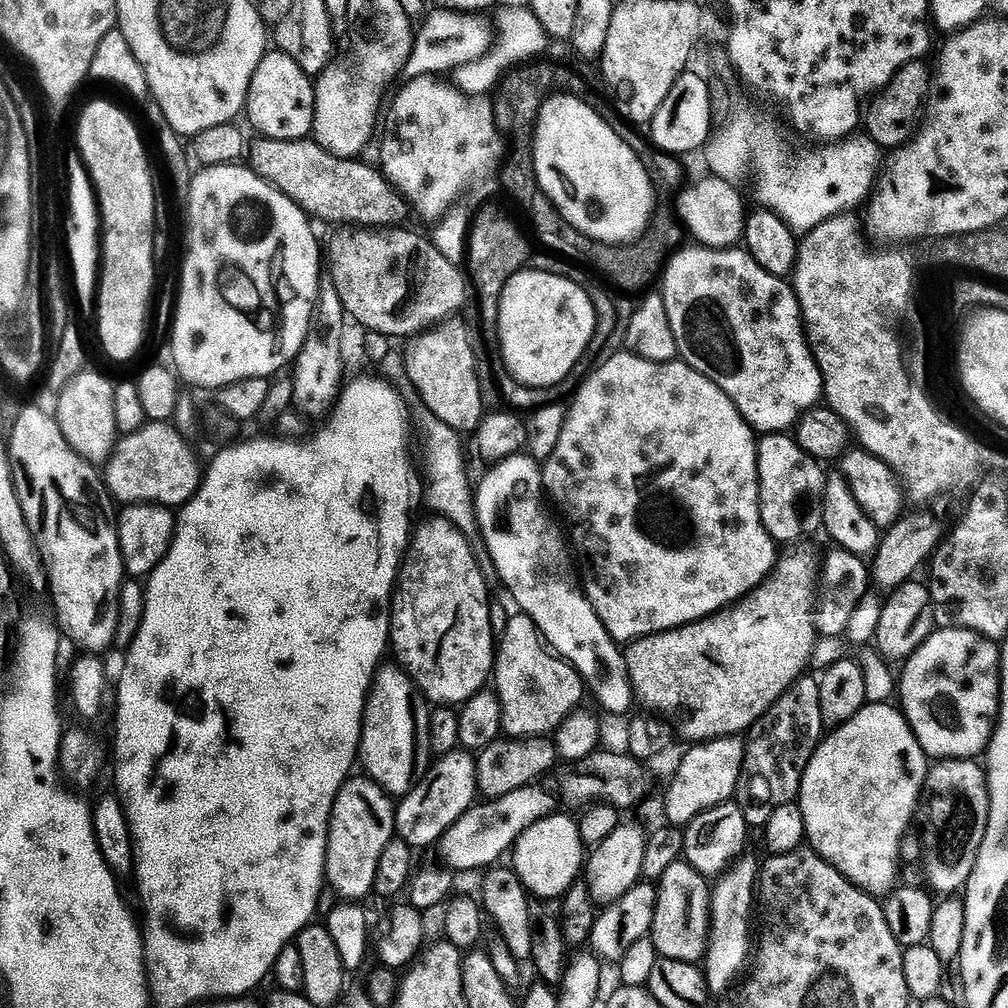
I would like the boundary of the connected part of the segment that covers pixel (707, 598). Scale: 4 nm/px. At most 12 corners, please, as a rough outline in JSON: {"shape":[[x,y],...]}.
{"shape":[[679,358],[570,400],[544,491],[617,642],[776,571],[758,436]]}

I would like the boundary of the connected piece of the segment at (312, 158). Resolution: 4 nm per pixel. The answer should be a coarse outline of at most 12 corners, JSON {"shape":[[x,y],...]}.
{"shape":[[256,138],[252,171],[309,217],[403,225],[379,167],[312,138]]}

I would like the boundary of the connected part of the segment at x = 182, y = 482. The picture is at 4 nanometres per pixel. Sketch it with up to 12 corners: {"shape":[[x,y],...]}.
{"shape":[[171,423],[121,435],[102,480],[121,505],[183,506],[202,479]]}

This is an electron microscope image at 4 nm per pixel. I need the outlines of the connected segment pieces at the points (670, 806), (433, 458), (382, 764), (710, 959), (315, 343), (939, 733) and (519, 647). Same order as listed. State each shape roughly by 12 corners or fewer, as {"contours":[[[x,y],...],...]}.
{"contours":[[[740,736],[697,743],[664,796],[669,825],[687,826],[735,797]],[[431,421],[424,499],[472,538],[479,531],[461,435]],[[381,667],[359,763],[393,798],[414,785],[414,685]],[[741,855],[710,892],[707,990],[726,991],[754,952],[758,860]],[[321,277],[293,367],[293,405],[308,416],[339,397],[346,313]],[[940,628],[903,665],[925,756],[971,760],[1000,710],[995,640]],[[512,616],[494,652],[508,738],[544,738],[586,681]]]}

